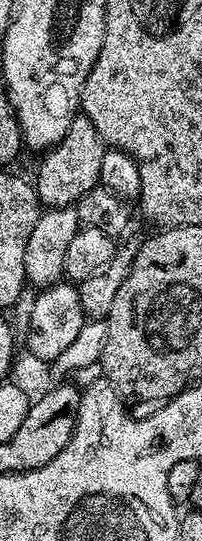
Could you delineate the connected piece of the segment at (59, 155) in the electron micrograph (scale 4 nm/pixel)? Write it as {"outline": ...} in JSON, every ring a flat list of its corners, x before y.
{"outline":[[77,116,69,124,69,132,61,136,61,140,42,155,39,162,39,171,33,177,33,185,39,205,43,208,56,210,66,206,74,206,85,196,85,192,94,190,99,185,101,172,101,156,105,149,103,137,93,128,88,118]]}

